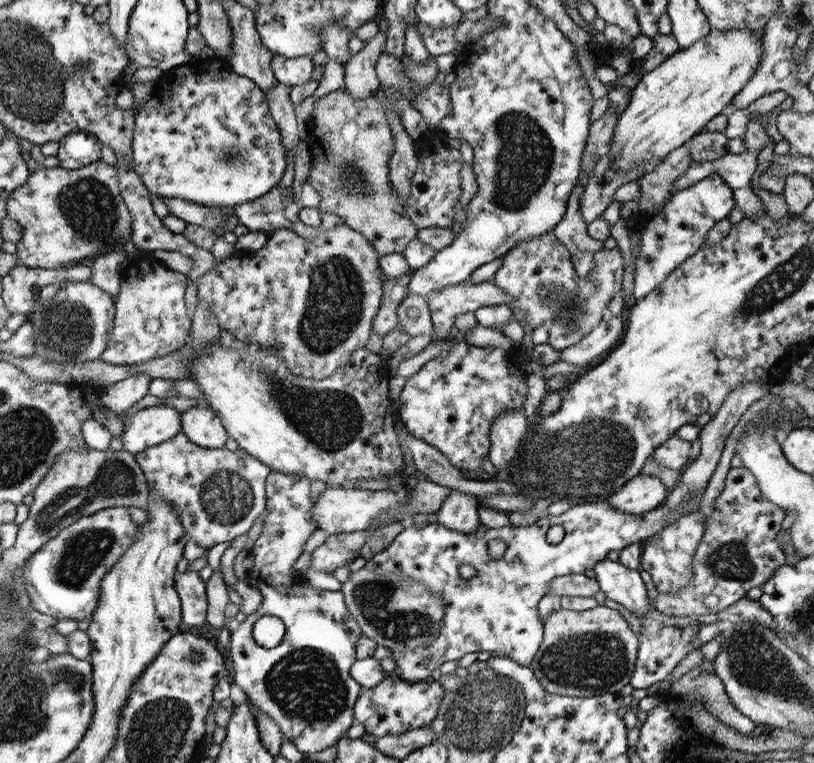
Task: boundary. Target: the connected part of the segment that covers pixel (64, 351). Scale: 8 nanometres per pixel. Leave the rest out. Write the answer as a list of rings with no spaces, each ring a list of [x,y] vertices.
[[[90,282],[67,283],[28,314],[33,328],[34,356],[61,366],[93,361],[106,348],[114,318],[114,299]]]

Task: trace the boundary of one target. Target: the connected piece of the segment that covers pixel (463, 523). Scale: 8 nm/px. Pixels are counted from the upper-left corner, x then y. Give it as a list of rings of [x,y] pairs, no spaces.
[[[452,490],[435,513],[436,523],[462,534],[475,532],[481,524],[477,515],[478,507],[476,497],[473,495]]]

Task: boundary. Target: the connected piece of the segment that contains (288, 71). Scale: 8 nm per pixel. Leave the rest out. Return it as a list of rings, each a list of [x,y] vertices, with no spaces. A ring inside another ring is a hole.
[[[273,55],[270,68],[277,83],[292,87],[307,82],[315,66],[309,55],[287,58],[283,55]]]

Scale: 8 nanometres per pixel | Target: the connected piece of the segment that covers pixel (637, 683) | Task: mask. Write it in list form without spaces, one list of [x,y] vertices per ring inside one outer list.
[[[605,599],[603,606],[616,610],[627,622],[631,632],[638,640],[638,648],[635,658],[635,666],[629,678],[629,685],[633,688],[647,688],[656,684],[663,684],[669,678],[670,672],[693,650],[697,650],[702,644],[697,640],[697,631],[702,624],[691,617],[673,617],[661,614],[652,608],[643,616],[637,618],[631,610],[627,610],[618,602]]]

